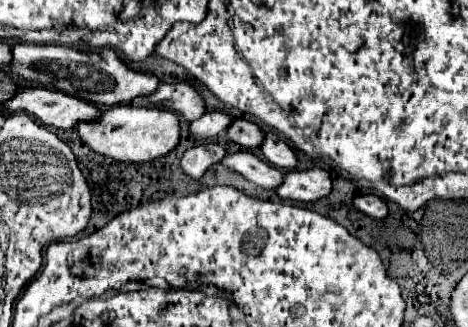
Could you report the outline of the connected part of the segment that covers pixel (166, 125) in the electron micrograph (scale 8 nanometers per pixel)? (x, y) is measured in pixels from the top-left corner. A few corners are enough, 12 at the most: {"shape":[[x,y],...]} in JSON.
{"shape":[[134,105],[78,125],[118,161],[152,161],[180,141],[176,113]]}

